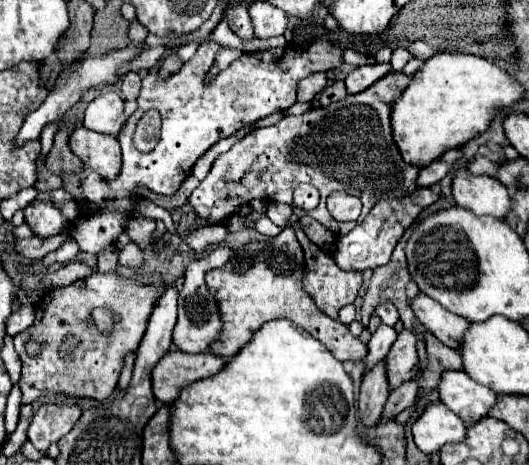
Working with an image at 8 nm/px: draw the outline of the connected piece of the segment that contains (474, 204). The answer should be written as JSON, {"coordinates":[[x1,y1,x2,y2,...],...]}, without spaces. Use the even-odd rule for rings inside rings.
{"coordinates":[[459,169,453,177,455,203,477,217,491,215,505,219,513,207,513,199,503,183,487,175,471,175,467,169]]}

